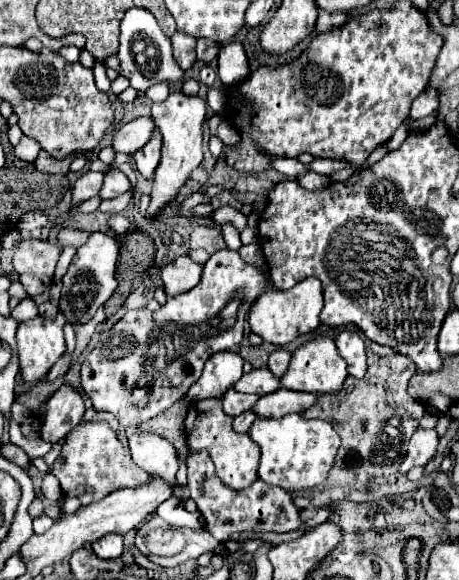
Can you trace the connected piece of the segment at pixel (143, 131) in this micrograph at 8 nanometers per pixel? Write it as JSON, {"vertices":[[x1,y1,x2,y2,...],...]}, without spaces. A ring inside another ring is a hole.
{"vertices":[[136,117,130,123,122,125,114,139,112,139,112,149,116,153,126,153,132,155,136,153,140,147,144,147,150,139,150,133,154,131,154,121,150,117]]}

